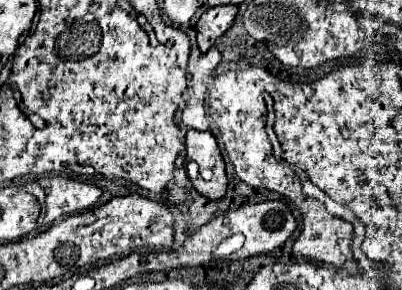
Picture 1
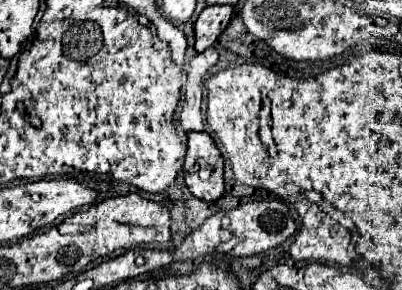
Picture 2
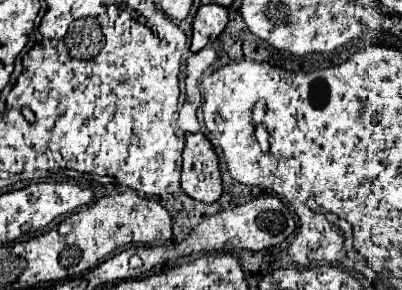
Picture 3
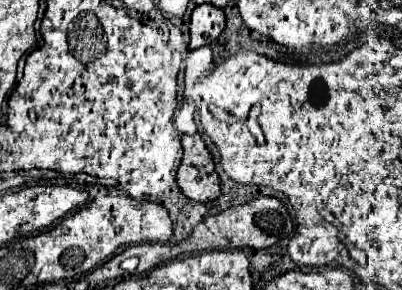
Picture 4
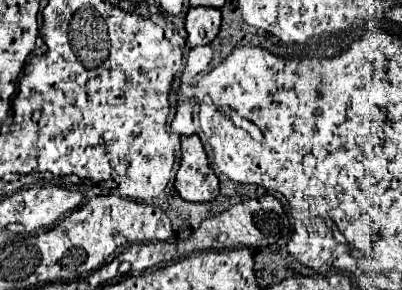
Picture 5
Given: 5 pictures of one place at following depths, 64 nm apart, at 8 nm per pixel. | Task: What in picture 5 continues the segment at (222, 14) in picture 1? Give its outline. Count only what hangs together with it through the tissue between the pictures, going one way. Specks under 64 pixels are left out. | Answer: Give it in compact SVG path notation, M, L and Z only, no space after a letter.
M196 6L190 8L186 14L186 32L188 32L188 46L202 46L210 44L220 32L222 14L218 8L204 8Z

